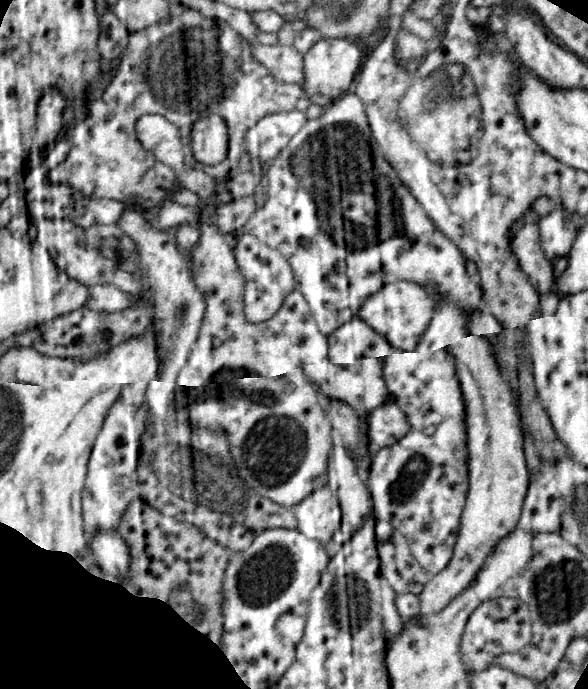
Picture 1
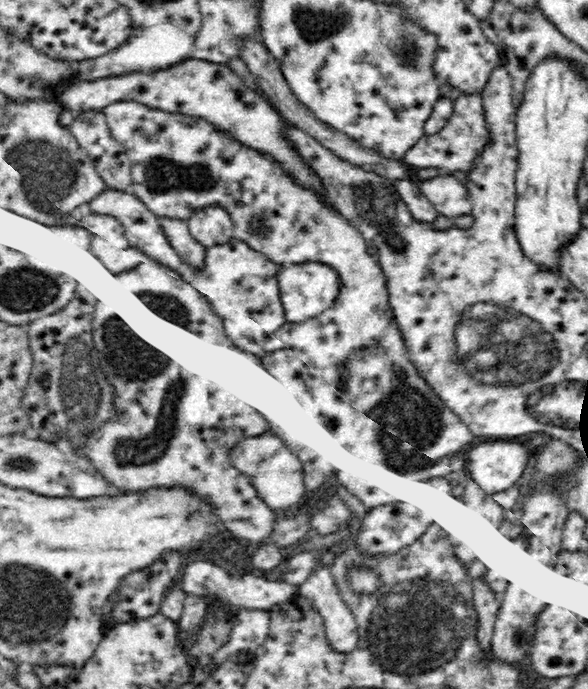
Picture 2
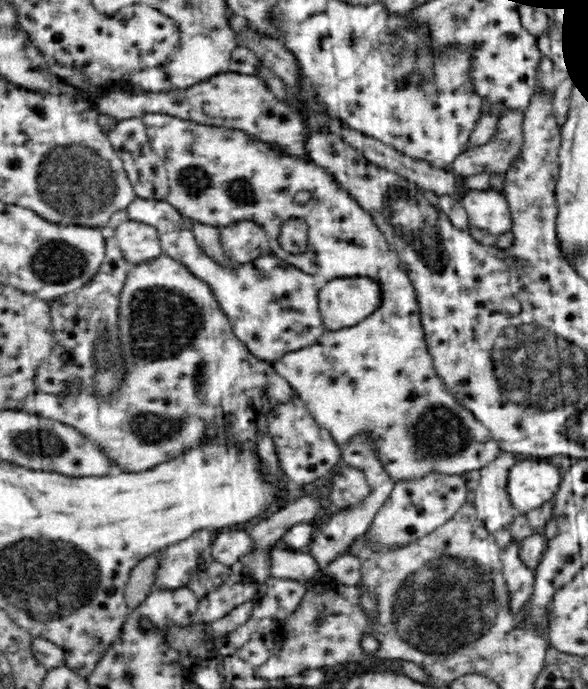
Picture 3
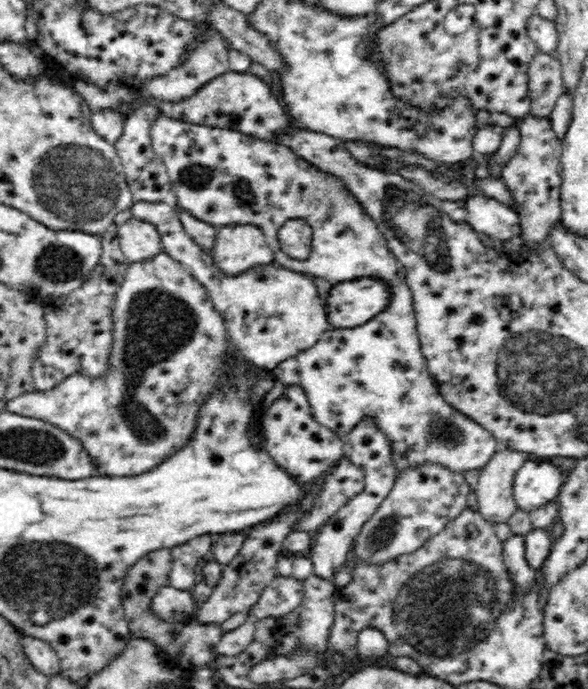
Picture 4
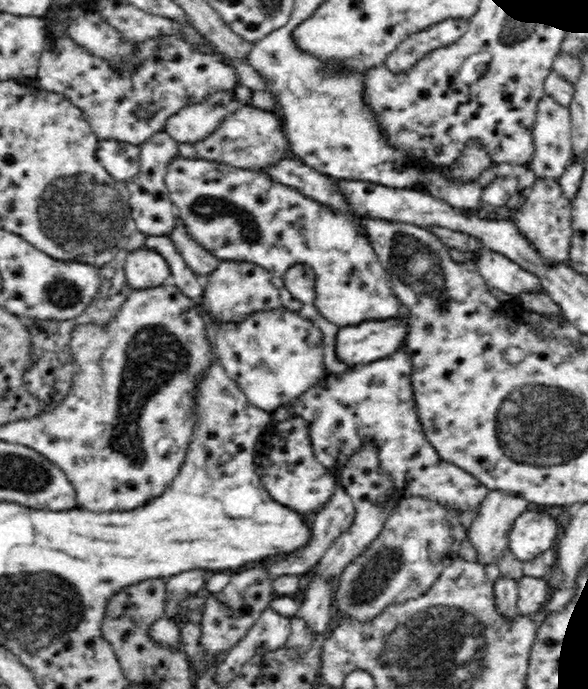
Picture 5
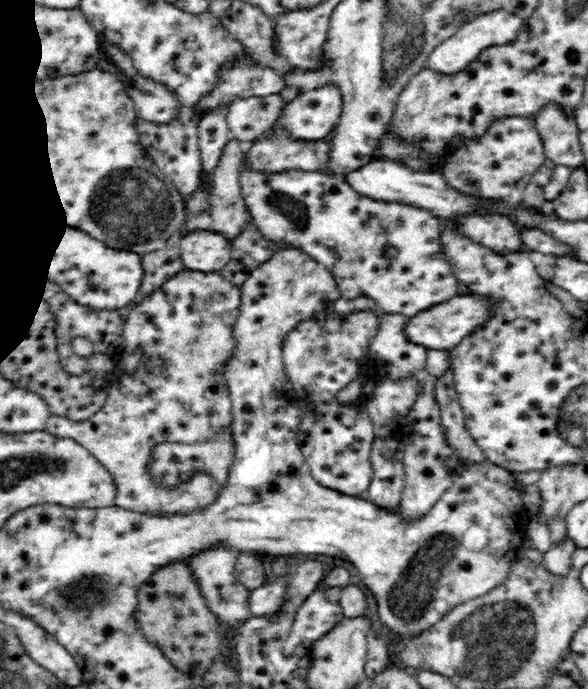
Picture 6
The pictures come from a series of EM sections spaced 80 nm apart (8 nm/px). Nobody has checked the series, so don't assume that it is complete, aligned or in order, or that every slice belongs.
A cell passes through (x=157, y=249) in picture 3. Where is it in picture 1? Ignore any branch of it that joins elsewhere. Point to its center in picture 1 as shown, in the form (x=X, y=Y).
(x=318, y=515)

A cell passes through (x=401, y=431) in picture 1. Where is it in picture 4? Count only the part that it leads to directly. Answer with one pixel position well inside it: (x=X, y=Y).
(x=236, y=249)

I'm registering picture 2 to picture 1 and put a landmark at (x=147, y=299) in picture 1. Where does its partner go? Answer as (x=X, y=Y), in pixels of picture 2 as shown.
(x=191, y=555)

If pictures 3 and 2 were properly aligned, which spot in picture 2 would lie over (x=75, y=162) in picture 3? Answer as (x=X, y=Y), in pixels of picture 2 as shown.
(x=39, y=155)

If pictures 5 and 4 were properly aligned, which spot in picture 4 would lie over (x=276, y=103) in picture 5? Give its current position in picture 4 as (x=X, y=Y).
(x=264, y=66)

